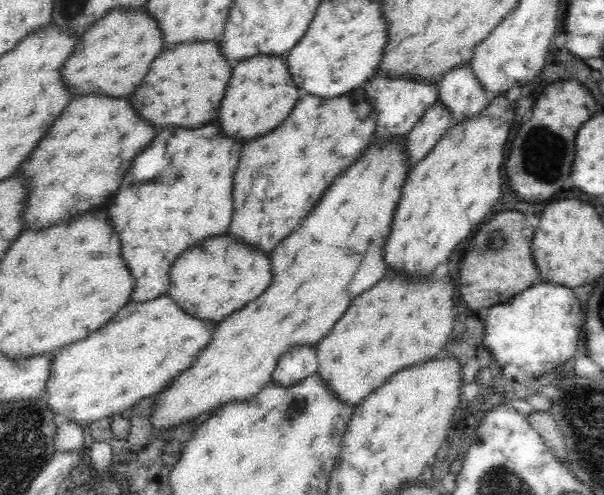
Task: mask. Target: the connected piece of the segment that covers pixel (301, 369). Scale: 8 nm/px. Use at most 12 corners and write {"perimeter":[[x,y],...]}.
{"perimeter":[[315,347],[283,354],[272,374],[289,388],[316,374]]}

